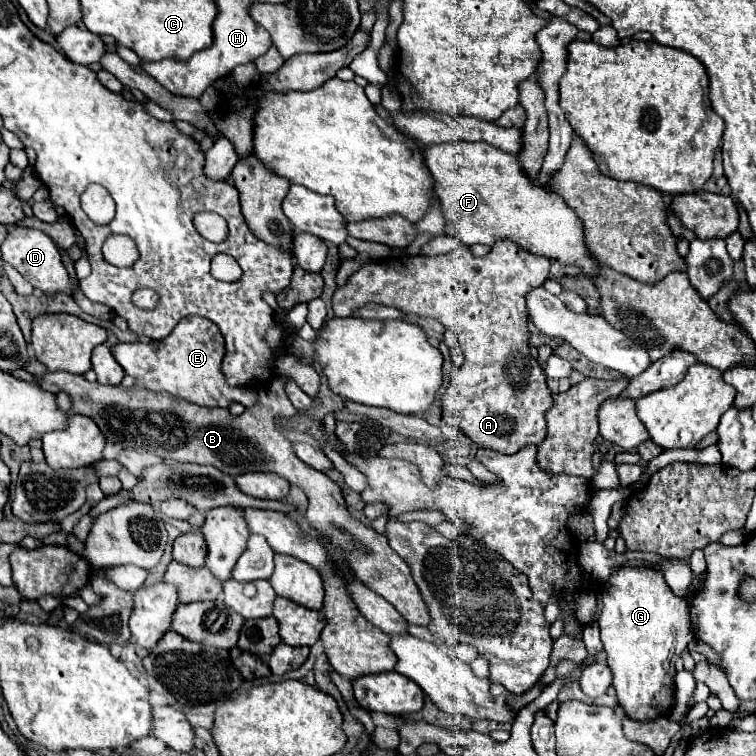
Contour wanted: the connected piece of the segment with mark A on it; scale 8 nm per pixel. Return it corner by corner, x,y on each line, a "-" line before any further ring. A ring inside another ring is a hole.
511,239
497,241
489,255
473,257
467,245
461,245
445,255
417,255
417,257
391,257
385,261
365,263
359,271
355,271
347,285
337,289
333,295
333,311
337,317
351,317
355,309
365,307
369,303
395,307
405,313
435,317
447,329
455,331
459,347
465,353
465,363
455,369
451,385
443,397
443,413
445,421
453,427
461,427
467,439
475,443
479,449
493,449
499,453
517,453
525,449
525,445
539,445
545,439
545,411
553,405
553,397
547,389
547,377
539,367
537,359
529,353
529,329
527,329
527,307
525,295
541,287
549,273
549,259
541,255
533,255
527,249
521,249

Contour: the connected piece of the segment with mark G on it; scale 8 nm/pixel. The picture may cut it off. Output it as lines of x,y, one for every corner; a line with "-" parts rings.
623,565
603,589
603,611
597,619
607,663
613,671
613,687
619,705
631,719
647,721
663,717
673,705
675,661
693,639
689,605
671,593
663,573
653,565

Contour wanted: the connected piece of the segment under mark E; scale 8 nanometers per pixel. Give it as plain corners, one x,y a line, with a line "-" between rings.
191,315
181,319
175,329
161,341
135,341
135,343
117,343
111,349
117,363
127,375
135,379
133,387
149,389
153,393
169,393
183,401
201,405
201,407
229,407
231,403
241,403
253,407
257,403
257,393
245,387
231,387
221,373
221,361
225,355
225,341
221,331
209,319

